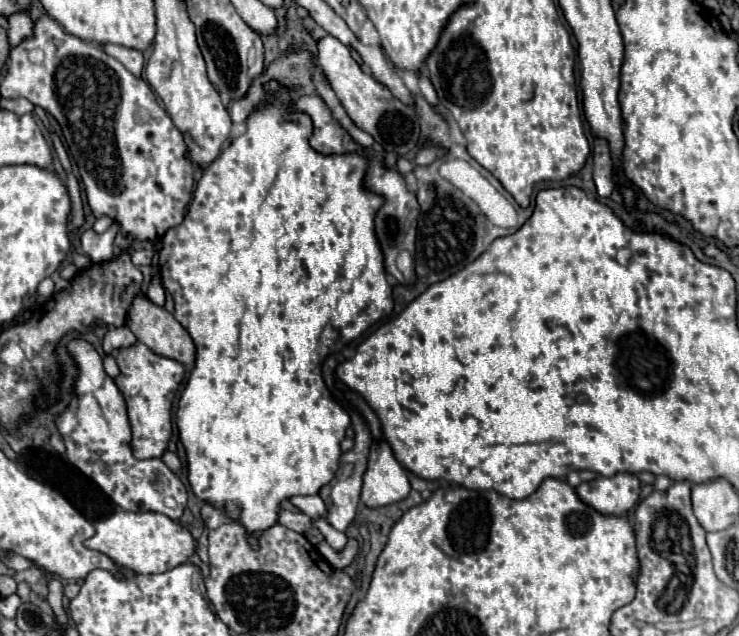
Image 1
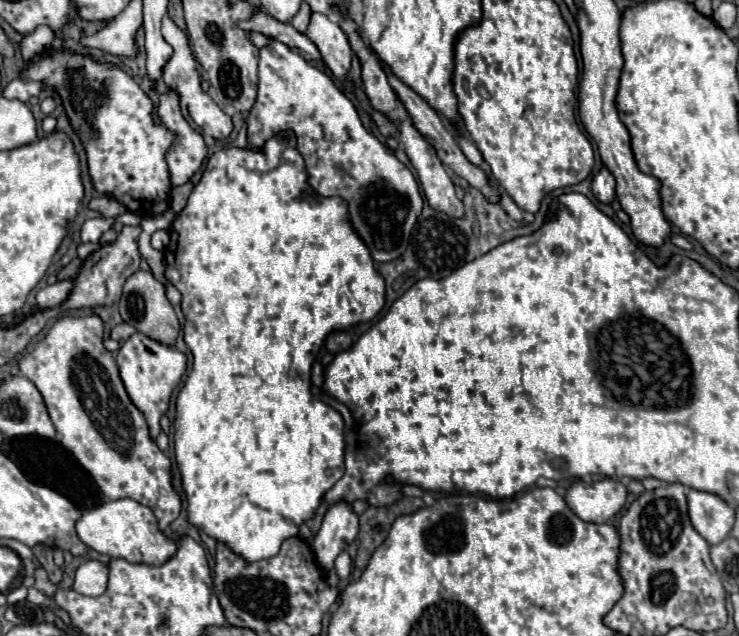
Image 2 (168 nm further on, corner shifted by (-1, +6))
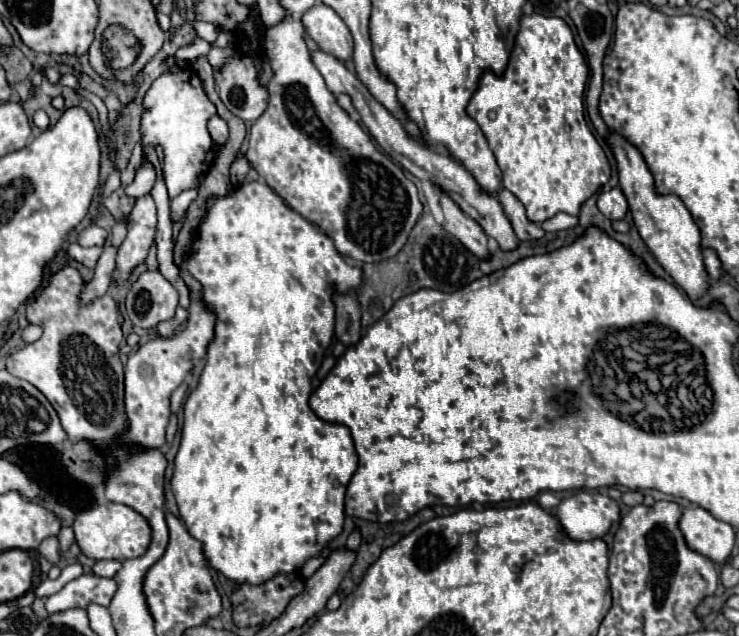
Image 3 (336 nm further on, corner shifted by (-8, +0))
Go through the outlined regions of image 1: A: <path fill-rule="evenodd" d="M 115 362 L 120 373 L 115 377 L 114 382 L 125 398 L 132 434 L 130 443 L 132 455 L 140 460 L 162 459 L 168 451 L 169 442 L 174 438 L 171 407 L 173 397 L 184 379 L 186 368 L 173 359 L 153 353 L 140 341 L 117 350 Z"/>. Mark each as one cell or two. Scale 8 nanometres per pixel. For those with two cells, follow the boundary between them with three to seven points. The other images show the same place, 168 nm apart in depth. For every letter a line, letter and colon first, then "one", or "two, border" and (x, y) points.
A: one

